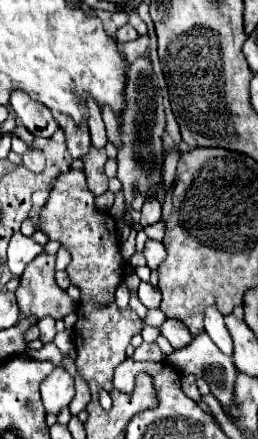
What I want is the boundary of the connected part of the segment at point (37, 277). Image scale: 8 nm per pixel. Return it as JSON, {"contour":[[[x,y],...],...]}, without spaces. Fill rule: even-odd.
{"contour":[[[40,253],[20,277],[20,287],[16,289],[16,301],[20,307],[20,317],[44,319],[52,315],[54,319],[62,319],[76,309],[76,301],[66,291],[62,291],[54,281],[54,255]]]}

